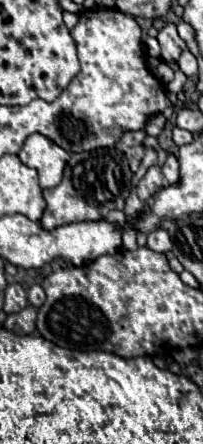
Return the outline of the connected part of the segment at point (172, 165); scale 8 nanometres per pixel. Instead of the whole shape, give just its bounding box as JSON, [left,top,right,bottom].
[161,155,179,185]

